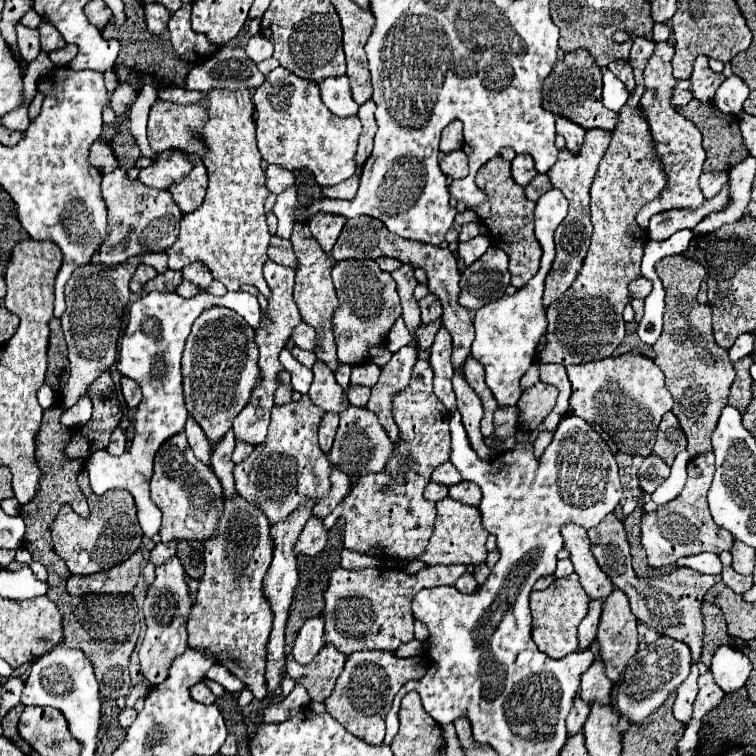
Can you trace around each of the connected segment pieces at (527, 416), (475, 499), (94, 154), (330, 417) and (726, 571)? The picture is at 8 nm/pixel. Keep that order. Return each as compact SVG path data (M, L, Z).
M537 382L535 386L527 388L517 402L517 410L519 410L517 430L519 432L535 430L543 422L543 418L551 412L555 400L557 400L557 390L551 384Z
M461 482L457 486L451 486L449 488L449 496L459 500L459 502L463 502L463 504L467 504L467 506L475 506L475 508L481 502L481 490L473 482Z
M97 140L93 146L91 146L91 154L89 154L89 162L99 170L99 172L113 172L119 164L117 164L117 158L113 156L111 152L111 146L107 142L101 142Z
M327 412L319 426L319 444L325 454L329 454L329 450L331 450L331 444L333 444L335 432L337 432L337 424L339 424L339 416L335 412Z
M731 566L723 568L721 570L721 580L733 590L733 592L739 592L743 594L747 588L753 586L753 578L751 576L743 576L743 574L737 574Z

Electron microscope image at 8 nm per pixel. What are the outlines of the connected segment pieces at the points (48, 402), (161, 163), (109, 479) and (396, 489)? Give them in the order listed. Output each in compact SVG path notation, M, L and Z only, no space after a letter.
M45 384L43 388L39 388L39 392L37 392L37 400L39 400L39 404L41 404L41 408L51 408L55 402L57 402L57 398L55 398L55 392L53 392L53 388L49 386L49 384Z
M167 150L159 154L159 158L155 158L151 166L139 172L139 182L151 188L167 190L173 182L183 180L187 172L193 168L183 154L185 152L179 152L179 150Z
M154 291L131 302L127 326L119 340L117 370L119 370L119 374L127 376L127 378L121 378L121 392L127 402L127 408L137 408L135 416L133 416L133 428L135 428L133 444L131 444L129 452L123 453L123 456L111 456L106 450L98 450L87 460L85 468L89 472L91 490L95 494L103 494L109 488L125 488L127 492L131 492L131 496L135 498L135 504L137 504L139 524L147 538L157 534L159 526L161 526L159 508L149 498L149 480L153 476L153 458L155 458L159 446L167 438L171 438L183 430L185 420L187 420L183 388L181 388L183 346L185 346L185 340L191 332L195 318L205 308L211 308L211 306L225 306L225 308L239 312L239 316L243 316L253 328L259 324L259 318L261 318L261 308L259 308L257 296L247 294L247 292L225 292L223 296L209 296L209 294L201 292L195 298L181 298L175 292L163 294L163 292Z
M427 358L417 360L407 390L393 398L393 418L399 426L395 454L391 454L387 466L379 474L359 478L343 502L323 519L323 525L330 529L343 516L343 542L349 550L357 550L379 560L409 560L423 554L435 522L435 504L423 498L423 488L431 482L435 466L447 462L451 452L451 412L445 412L445 406L435 398L433 370Z

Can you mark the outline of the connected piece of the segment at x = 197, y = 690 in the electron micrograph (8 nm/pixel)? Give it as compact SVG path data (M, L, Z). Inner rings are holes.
M199 682L199 684L195 684L195 686L191 688L191 698L193 698L195 702L201 702L201 704L213 704L213 702L215 702L213 692L211 692L203 682Z

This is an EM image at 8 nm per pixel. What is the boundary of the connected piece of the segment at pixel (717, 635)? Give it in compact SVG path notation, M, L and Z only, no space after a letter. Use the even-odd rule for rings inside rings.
M713 602L703 604L703 622L705 622L705 638L703 638L703 656L701 662L705 666L711 664L711 658L719 646L735 646L731 636L727 636L725 616L721 608L717 608Z

